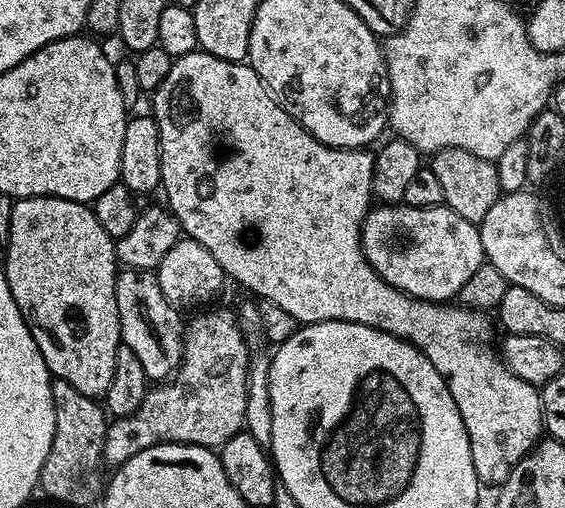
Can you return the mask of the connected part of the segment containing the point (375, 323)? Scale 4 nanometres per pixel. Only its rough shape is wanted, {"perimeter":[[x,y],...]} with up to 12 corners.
{"perimeter":[[252,66],[152,91],[164,201],[299,324],[423,351],[482,487],[542,437],[488,317],[361,250],[374,155],[315,140]]}

